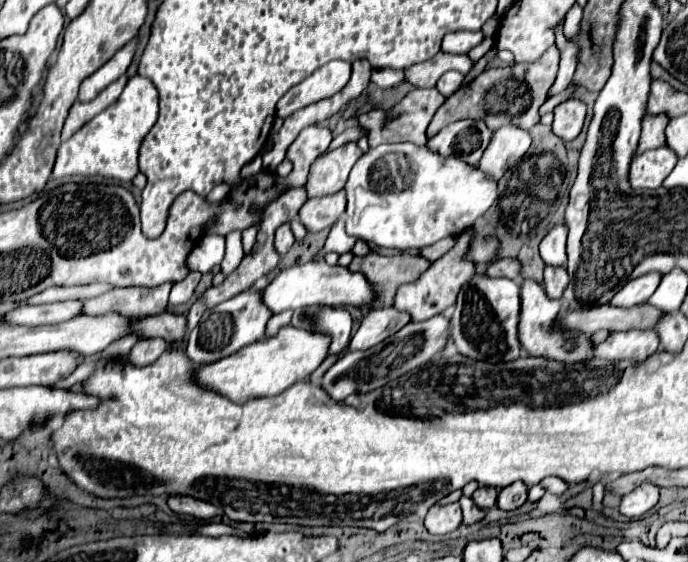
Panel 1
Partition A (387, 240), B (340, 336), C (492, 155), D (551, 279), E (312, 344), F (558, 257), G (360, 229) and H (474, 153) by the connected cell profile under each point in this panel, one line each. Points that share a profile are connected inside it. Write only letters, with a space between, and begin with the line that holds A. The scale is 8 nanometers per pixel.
A G
B
C
D
E
F
H

